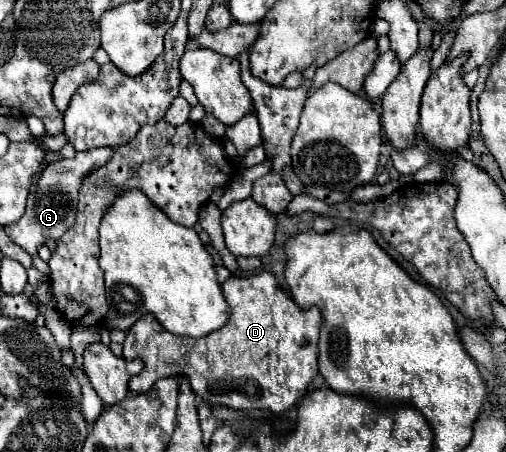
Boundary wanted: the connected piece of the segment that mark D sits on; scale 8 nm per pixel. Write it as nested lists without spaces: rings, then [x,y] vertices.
[[[271,272],[251,278],[231,276],[223,284],[223,294],[231,306],[231,318],[211,336],[197,340],[173,336],[151,314],[145,314],[131,326],[123,344],[123,358],[141,358],[145,368],[133,376],[129,390],[145,394],[161,378],[185,376],[193,392],[209,406],[221,404],[243,412],[269,410],[281,416],[307,394],[317,376],[321,312],[317,308],[299,310],[291,296],[279,288]]]

